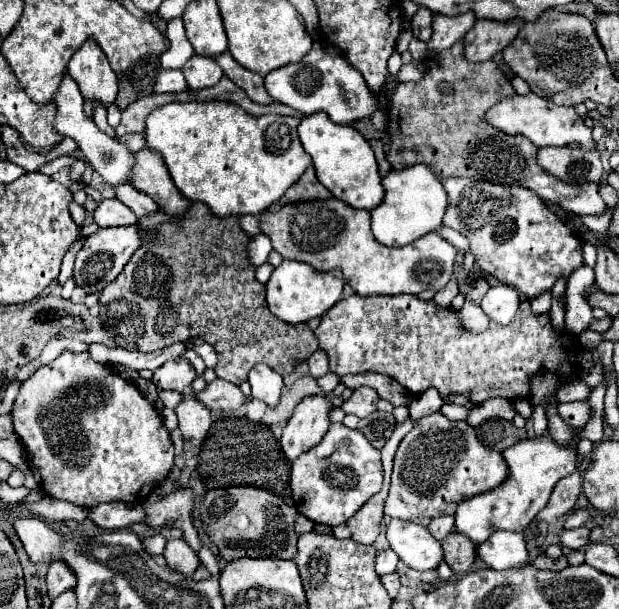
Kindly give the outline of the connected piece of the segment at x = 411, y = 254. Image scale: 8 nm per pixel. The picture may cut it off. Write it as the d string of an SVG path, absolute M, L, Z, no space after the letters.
M339 199L285 205L279 213L265 215L261 231L271 239L283 259L309 263L317 271L341 269L345 281L359 295L419 295L423 289L443 289L453 271L457 249L437 233L421 237L413 245L385 247L371 233L371 217L365 209L353 209Z

